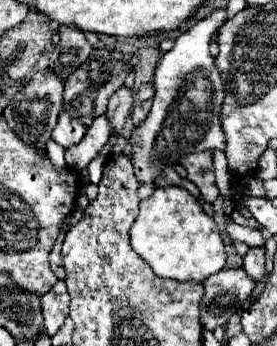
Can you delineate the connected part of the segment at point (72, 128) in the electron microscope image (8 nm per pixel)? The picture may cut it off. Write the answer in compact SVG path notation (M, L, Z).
M61 112L59 114L59 122L57 122L57 126L55 126L55 130L53 130L53 140L59 144L59 146L63 146L63 148L71 148L71 146L75 146L77 142L81 142L81 138L85 136L85 126L83 124L79 124L75 118L71 118L67 112Z

